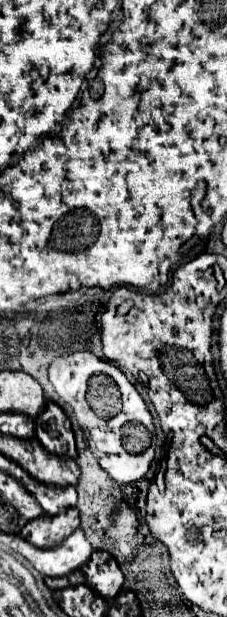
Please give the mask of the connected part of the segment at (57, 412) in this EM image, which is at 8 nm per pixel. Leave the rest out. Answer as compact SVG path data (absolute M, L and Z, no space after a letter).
M50 401L46 409L36 417L36 437L46 451L76 459L76 441L70 429L70 419L56 403Z

